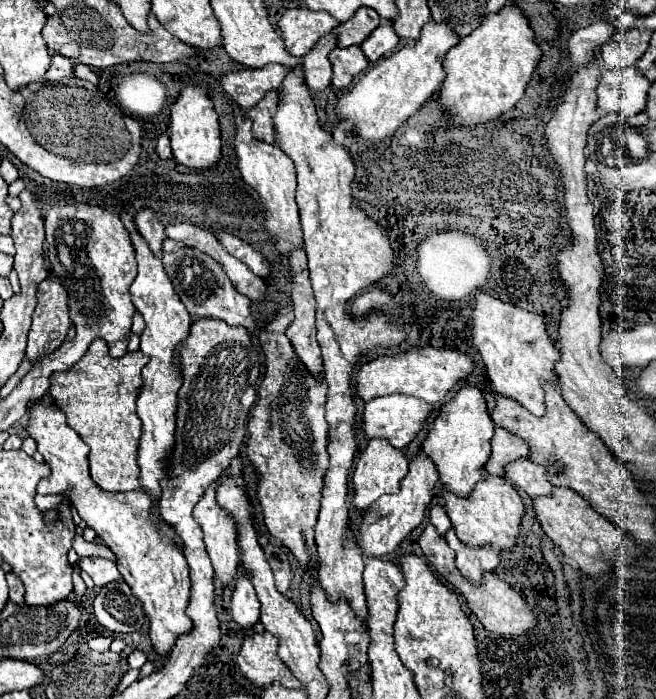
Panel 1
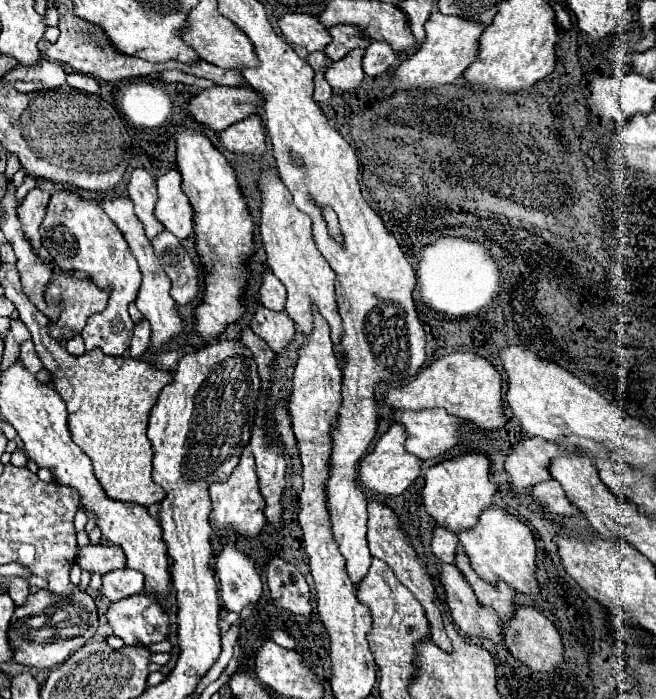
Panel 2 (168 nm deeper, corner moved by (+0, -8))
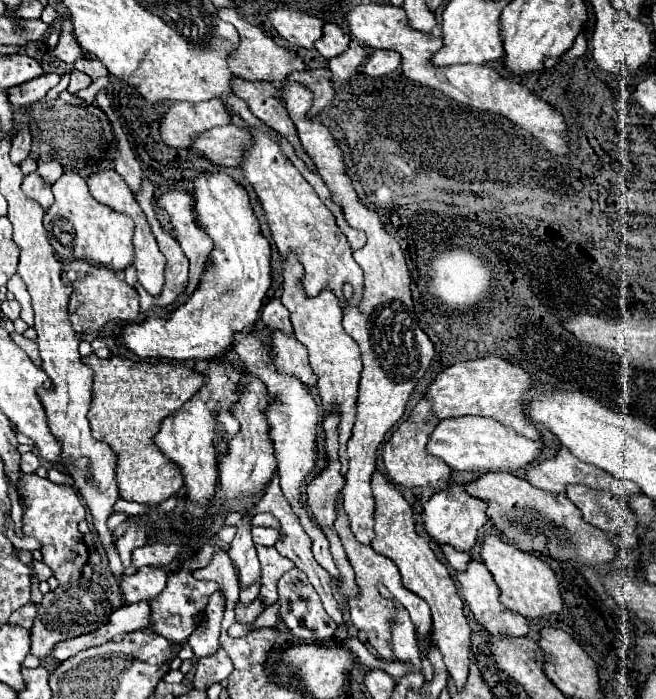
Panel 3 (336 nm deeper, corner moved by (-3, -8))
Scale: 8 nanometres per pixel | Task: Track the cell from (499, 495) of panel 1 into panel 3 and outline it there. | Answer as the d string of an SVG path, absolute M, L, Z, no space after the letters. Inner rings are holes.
M486 536L482 544L482 560L500 588L500 600L508 610L522 614L524 618L540 618L558 614L562 610L560 586L550 566L538 554L526 554L514 544L502 542L498 536Z

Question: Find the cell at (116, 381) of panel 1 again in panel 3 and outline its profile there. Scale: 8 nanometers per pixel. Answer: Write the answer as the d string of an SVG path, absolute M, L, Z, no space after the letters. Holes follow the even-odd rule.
M90 354L84 358L84 364L94 370L94 396L88 412L92 436L114 448L118 456L116 480L120 498L138 504L160 504L176 496L184 486L182 472L156 448L154 434L166 416L204 386L204 376L182 364L132 362L118 356L100 360L96 354Z

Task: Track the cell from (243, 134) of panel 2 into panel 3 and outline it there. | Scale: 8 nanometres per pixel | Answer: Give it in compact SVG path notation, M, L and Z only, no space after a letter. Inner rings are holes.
M220 126L198 134L188 148L216 166L238 166L238 160L242 160L242 140L246 136L238 128Z

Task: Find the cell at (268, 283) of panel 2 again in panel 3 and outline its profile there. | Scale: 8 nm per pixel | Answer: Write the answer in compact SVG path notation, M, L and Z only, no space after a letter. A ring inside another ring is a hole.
M272 300L264 306L262 322L272 330L280 330L288 336L294 336L294 328L292 328L292 322L290 322L290 312L284 308L284 304L280 300Z

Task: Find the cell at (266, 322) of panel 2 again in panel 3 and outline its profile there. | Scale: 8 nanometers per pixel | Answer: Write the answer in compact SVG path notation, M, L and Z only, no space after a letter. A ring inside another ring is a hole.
M282 332L272 334L272 352L274 352L274 364L278 364L280 372L296 376L302 384L314 388L318 382L318 376L314 376L314 370L308 362L308 352L302 344L298 344L296 338L290 338Z

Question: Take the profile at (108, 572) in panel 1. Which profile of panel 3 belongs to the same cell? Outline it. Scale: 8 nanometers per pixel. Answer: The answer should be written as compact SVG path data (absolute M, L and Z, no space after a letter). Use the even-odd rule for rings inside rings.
M142 566L136 574L124 576L122 580L122 592L126 596L126 602L140 602L140 600L152 600L156 598L162 588L166 586L168 572L160 566Z

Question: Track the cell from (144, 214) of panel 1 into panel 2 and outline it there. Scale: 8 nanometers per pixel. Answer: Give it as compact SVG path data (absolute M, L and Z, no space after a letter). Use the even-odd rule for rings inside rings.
M135 168L129 180L129 198L135 204L135 214L145 226L145 234L149 240L157 238L165 228L155 218L155 204L157 204L157 186L155 180L143 170Z

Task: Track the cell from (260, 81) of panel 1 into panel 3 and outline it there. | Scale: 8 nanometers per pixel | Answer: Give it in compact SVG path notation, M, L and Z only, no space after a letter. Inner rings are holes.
M220 100L198 104L174 104L160 122L160 138L168 148L186 148L198 132L226 126L230 116Z

